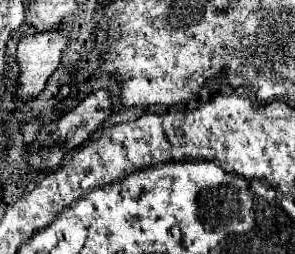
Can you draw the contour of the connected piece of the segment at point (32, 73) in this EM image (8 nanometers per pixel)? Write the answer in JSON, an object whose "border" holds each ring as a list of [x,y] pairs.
{"border":[[[51,30],[51,32],[37,32],[33,36],[21,36],[17,44],[17,62],[19,62],[19,76],[17,76],[17,98],[21,102],[27,102],[31,98],[37,98],[37,94],[45,88],[47,78],[53,74],[53,70],[61,62],[61,52],[65,50],[67,36],[65,30]]]}

